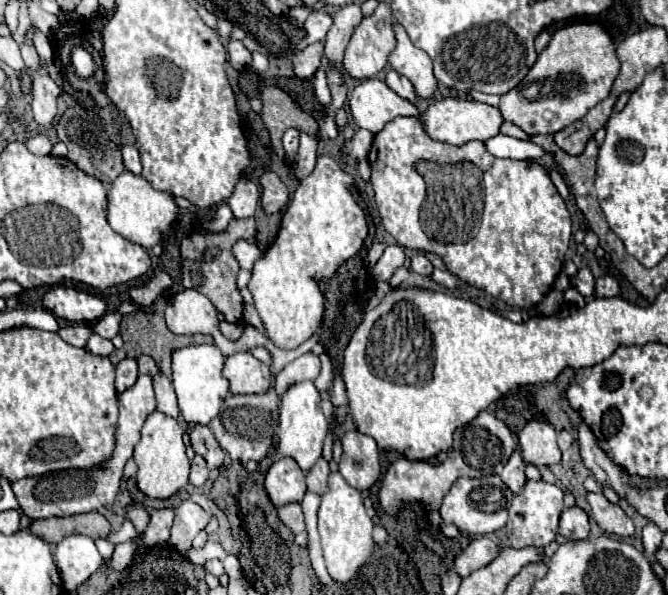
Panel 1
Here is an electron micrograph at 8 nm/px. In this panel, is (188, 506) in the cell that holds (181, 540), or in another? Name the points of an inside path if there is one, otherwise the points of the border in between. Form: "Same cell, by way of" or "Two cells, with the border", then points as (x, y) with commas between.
Same cell, by way of (189, 524)

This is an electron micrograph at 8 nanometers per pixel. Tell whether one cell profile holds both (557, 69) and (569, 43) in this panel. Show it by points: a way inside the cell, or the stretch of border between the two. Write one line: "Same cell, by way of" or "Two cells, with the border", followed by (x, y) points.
Same cell, by way of (567, 56)

